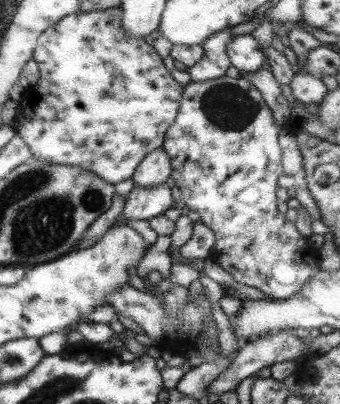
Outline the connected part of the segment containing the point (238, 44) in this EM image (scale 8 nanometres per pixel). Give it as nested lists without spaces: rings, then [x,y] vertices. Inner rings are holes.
[[[249,34],[233,36],[226,49],[230,65],[249,74],[257,71],[265,61],[257,41]]]

